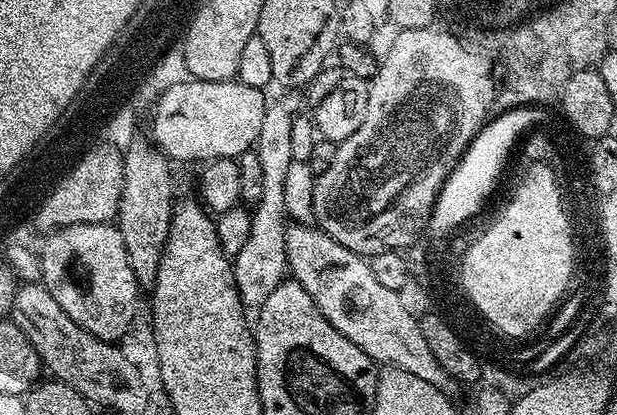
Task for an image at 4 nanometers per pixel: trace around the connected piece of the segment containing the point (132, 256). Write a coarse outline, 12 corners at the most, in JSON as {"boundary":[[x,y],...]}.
{"boundary":[[128,156],[116,223],[141,287],[153,287],[173,212],[172,164]]}

